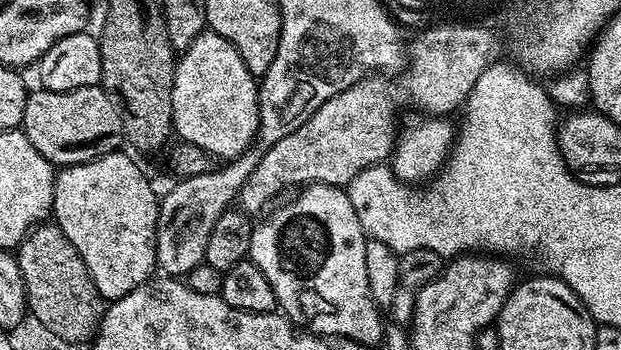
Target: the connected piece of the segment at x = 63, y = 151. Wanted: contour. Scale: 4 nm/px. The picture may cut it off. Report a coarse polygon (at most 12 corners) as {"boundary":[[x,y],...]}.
{"boundary":[[100,85],[26,94],[20,130],[70,167],[122,146]]}

